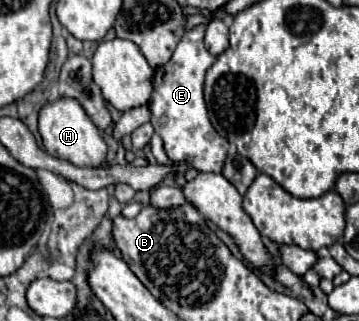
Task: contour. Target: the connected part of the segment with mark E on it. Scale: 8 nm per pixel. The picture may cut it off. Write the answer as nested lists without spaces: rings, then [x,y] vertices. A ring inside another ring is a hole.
[[[199,24],[197,28],[185,32],[171,60],[155,70],[149,108],[151,108],[151,126],[161,136],[169,160],[173,160],[175,164],[185,164],[187,168],[195,168],[199,172],[219,174],[227,158],[229,142],[217,134],[207,116],[207,105],[203,94],[205,72],[215,62],[215,58],[205,48],[203,39],[205,30],[207,25]]]

